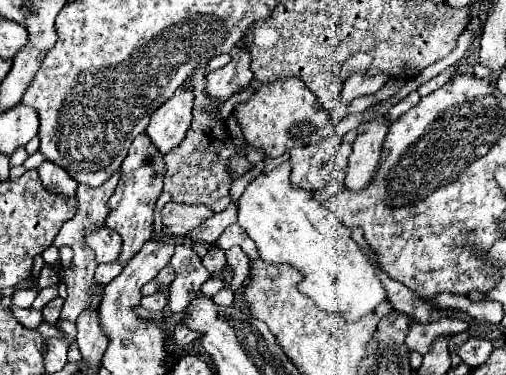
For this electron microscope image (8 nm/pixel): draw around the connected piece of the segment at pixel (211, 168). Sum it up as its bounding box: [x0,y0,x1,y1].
[165,69,239,213]

